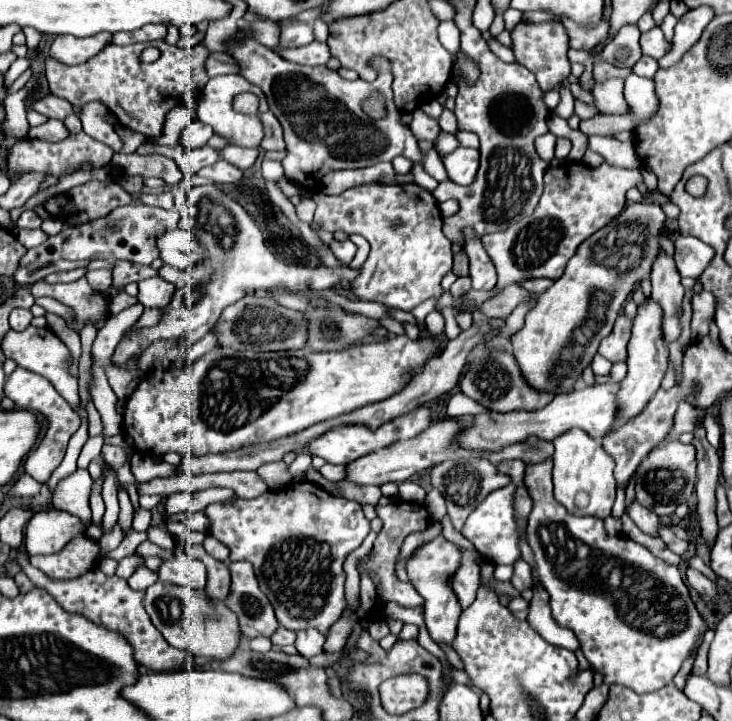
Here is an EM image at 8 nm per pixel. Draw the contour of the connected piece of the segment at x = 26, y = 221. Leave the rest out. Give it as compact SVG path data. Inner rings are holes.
M24 210L16 222L16 228L40 228L42 218L34 210Z

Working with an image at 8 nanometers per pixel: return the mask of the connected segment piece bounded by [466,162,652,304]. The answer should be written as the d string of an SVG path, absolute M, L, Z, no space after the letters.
M568 162L558 168L550 168L544 176L544 194L534 214L522 218L518 224L508 226L502 232L482 236L482 244L496 266L498 284L490 292L470 290L466 300L480 304L504 286L526 278L556 280L564 272L576 248L626 208L626 192L635 187L644 200L652 196L652 191L646 188L638 170L628 172L626 168L616 168L606 162L598 168L584 166L582 162Z

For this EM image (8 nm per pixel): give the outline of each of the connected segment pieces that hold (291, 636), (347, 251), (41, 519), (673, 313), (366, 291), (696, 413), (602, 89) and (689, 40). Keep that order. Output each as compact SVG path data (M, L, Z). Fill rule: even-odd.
M280 626L280 628L270 636L270 640L272 640L272 644L274 644L274 646L286 646L286 644L294 644L296 634Z
M332 240L330 242L330 250L334 252L334 256L338 260L342 260L344 264L350 264L354 254L356 254L356 246L350 242L350 240L344 240L344 242L338 242L338 240Z
M52 508L38 512L30 518L26 526L24 546L30 556L34 554L54 554L66 546L76 534L86 534L82 520L70 512Z
M662 248L658 252L658 258L652 266L652 298L662 306L664 310L664 338L666 342L672 342L680 336L680 316L682 316L682 300L686 294L686 288L680 282L678 268L674 266L674 258L668 256Z
M368 184L345 190L340 195L326 195L318 192L314 196L316 210L314 222L318 222L324 230L336 232L344 230L346 234L360 234L364 236L372 250L370 260L362 266L360 276L352 282L352 292L360 300L372 300L380 304L388 304L392 308L400 308L410 312L430 296L442 296L440 280L446 272L452 270L452 244L442 232L442 214L438 208L436 198L416 186L416 184Z
M680 402L678 410L676 410L676 416L674 416L674 424L672 424L670 434L664 442L676 440L684 432L692 432L696 428L696 422L702 420L702 418L704 418L704 412L690 408L690 404L686 404L686 402Z
M612 78L606 82L598 82L592 90L592 96L600 114L624 114L628 110L626 100L622 100L622 88L620 92L614 90Z
M710 6L688 10L682 18L678 18L676 34L674 34L674 44L670 48L670 54L666 54L666 56L662 56L658 60L660 68L670 68L674 64L678 64L680 58L700 40L706 24L712 18L714 18L714 10Z

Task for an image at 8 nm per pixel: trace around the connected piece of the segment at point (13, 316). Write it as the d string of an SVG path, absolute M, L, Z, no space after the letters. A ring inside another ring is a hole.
M14 308L10 312L10 328L12 330L24 330L24 328L28 328L30 320L32 320L32 312L26 310L26 308Z

